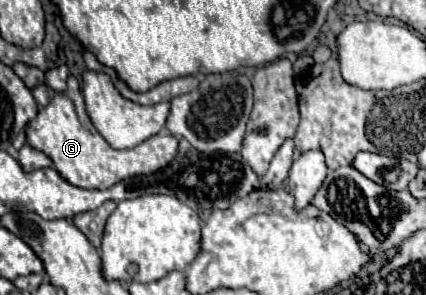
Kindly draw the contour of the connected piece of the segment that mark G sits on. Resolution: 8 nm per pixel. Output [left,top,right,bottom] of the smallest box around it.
[26,94,178,190]

